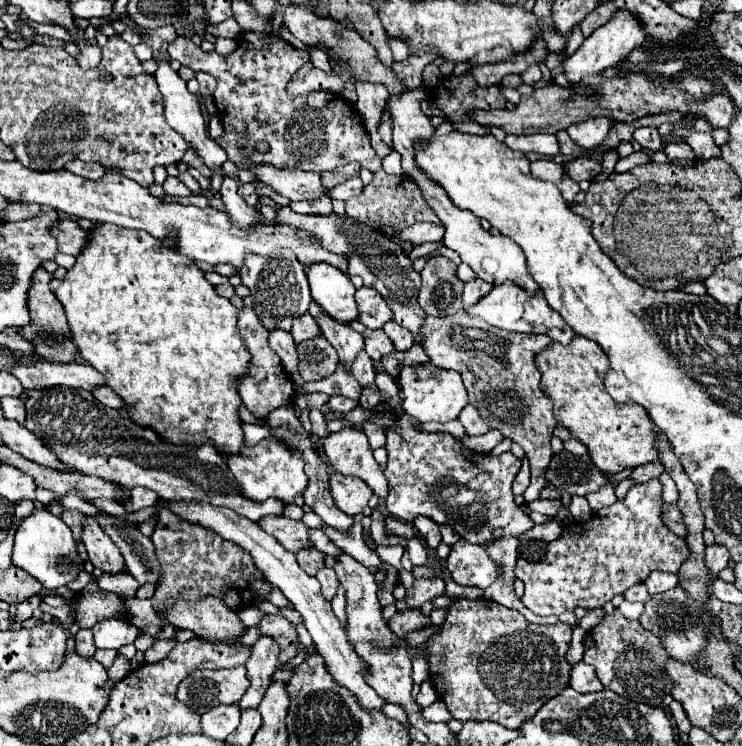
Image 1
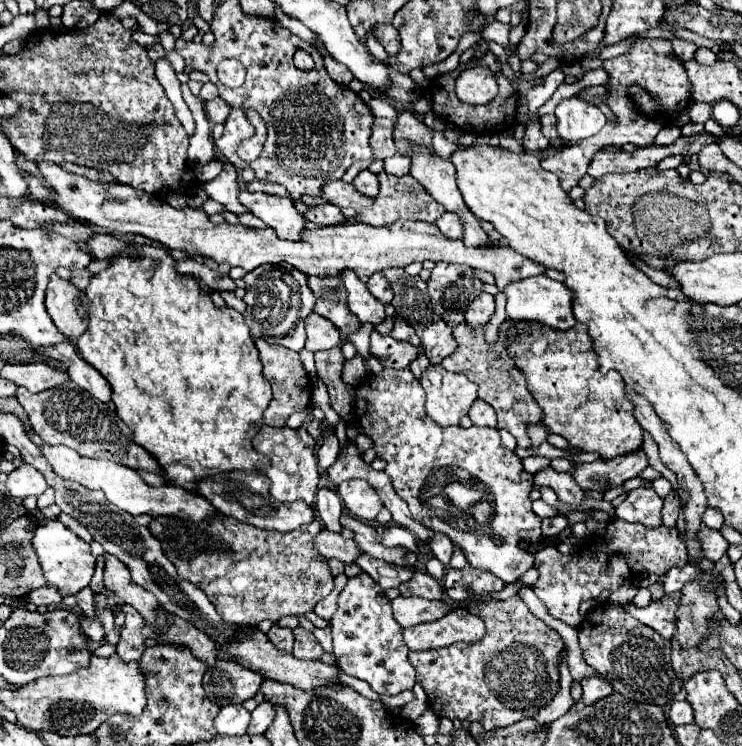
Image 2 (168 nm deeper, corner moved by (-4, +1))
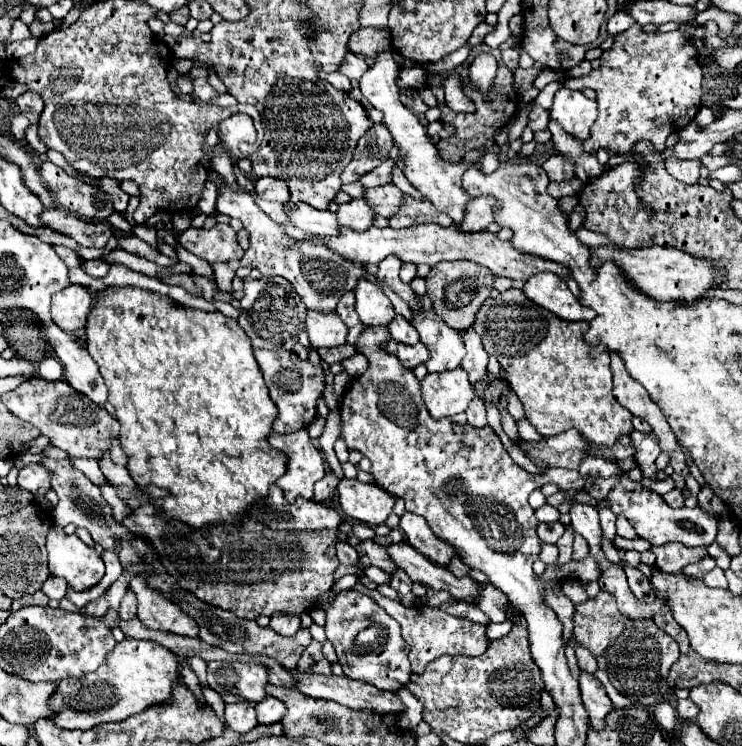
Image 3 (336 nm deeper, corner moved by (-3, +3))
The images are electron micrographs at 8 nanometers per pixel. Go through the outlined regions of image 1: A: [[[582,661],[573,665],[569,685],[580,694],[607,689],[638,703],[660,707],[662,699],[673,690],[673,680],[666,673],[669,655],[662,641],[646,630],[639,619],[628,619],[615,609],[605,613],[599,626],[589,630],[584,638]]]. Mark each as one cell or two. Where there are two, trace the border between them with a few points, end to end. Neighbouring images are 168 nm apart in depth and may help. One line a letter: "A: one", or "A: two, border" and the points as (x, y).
A: two, border (582, 661), (587, 662), (592, 667), (596, 677), (605, 688)

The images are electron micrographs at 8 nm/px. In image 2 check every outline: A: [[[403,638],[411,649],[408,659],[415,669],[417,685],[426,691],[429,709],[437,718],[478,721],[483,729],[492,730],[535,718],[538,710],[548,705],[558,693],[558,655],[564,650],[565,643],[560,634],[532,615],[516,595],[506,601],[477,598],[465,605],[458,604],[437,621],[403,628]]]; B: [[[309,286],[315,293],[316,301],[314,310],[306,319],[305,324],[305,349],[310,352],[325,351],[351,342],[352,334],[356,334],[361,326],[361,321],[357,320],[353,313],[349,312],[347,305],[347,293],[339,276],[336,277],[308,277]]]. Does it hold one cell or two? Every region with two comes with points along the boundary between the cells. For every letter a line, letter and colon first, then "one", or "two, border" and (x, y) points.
A: two, border (464, 605), (483, 623), (482, 637), (472, 642), (457, 641), (437, 648), (411, 650)
B: two, border (313, 312), (317, 312), (327, 318), (336, 327), (339, 335), (339, 345)

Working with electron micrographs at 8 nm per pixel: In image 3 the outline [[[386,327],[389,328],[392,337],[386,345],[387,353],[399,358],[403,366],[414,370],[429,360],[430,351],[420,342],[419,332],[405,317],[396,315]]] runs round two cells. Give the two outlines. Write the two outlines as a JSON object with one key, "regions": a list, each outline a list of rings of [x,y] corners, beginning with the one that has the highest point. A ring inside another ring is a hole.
{"regions":[[[[396,315],[386,327],[389,328],[391,337],[395,342],[403,343],[405,345],[420,343],[419,332],[413,327],[413,324],[408,323],[402,315]]],[[[391,338],[388,345],[386,345],[386,350],[387,353],[399,358],[403,366],[411,370],[414,370],[418,365],[425,364],[430,358],[430,351],[427,350],[427,347],[421,342],[415,345],[405,345],[395,342],[395,340]]]]}

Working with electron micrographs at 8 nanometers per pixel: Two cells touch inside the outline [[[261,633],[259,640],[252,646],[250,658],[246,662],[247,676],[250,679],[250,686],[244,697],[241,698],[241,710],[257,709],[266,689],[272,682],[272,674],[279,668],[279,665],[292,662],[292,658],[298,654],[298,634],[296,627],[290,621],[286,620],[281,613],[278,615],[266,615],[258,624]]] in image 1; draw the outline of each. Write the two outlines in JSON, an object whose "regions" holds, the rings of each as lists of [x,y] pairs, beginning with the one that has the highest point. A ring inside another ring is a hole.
{"regions":[[[[281,613],[278,615],[266,615],[258,624],[261,636],[275,638],[280,646],[279,665],[292,662],[292,658],[298,654],[298,634],[296,627],[286,620]]],[[[260,635],[252,646],[250,658],[245,665],[251,684],[238,703],[241,710],[257,709],[272,682],[272,674],[279,668],[280,651],[278,641],[268,636]]]]}

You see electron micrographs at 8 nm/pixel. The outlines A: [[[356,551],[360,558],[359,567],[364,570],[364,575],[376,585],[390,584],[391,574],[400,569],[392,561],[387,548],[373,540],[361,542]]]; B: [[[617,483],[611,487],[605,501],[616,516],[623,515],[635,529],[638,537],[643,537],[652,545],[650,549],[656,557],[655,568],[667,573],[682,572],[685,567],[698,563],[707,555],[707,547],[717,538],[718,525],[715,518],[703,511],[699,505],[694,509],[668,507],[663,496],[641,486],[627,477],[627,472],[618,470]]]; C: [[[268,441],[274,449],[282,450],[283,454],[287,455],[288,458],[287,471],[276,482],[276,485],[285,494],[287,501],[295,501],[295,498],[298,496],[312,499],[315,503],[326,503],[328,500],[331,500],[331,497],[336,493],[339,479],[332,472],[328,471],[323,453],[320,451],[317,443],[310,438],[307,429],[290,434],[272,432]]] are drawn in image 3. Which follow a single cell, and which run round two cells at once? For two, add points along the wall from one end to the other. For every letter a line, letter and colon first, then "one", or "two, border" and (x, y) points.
A: two, border (362, 568), (367, 565), (376, 565), (390, 574)
B: two, border (652, 546), (675, 541), (687, 546), (701, 545), (706, 547)
C: two, border (327, 469), (325, 474), (313, 486), (312, 498)

